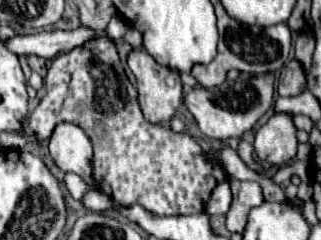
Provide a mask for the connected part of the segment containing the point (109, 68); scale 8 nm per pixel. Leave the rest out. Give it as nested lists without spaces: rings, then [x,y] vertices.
[[[103,36],[99,40],[87,42],[85,46],[79,46],[71,52],[59,54],[45,78],[47,94],[41,98],[35,112],[27,118],[25,128],[21,134],[33,134],[37,136],[37,142],[43,144],[49,140],[53,128],[61,122],[71,122],[83,128],[83,132],[89,136],[93,144],[93,176],[97,180],[97,186],[101,192],[109,194],[113,202],[129,206],[133,202],[139,202],[147,212],[155,216],[177,216],[177,214],[199,214],[205,210],[205,204],[209,200],[211,190],[225,180],[225,170],[219,162],[219,154],[213,160],[203,158],[201,146],[189,136],[189,134],[177,134],[165,124],[151,124],[143,118],[139,102],[137,102],[137,90],[127,80],[115,44]]]

